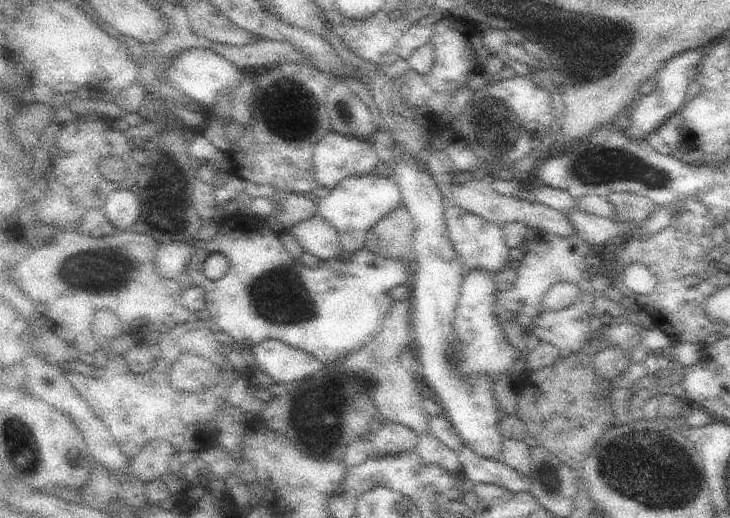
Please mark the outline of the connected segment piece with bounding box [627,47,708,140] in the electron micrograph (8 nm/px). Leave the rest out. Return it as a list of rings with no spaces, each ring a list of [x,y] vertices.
[[[701,47],[676,56],[670,60],[657,75],[657,86],[650,95],[641,96],[633,105],[630,126],[627,136],[633,140],[646,139],[652,132],[661,128],[676,112],[682,111],[686,104],[687,91],[693,82],[697,81],[701,62],[704,61],[708,48]]]

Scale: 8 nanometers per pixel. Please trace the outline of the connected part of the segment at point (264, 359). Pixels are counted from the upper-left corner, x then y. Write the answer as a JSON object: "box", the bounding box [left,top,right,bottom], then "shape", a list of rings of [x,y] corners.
{"box":[250,339,324,385],"shape":[[[269,339],[251,348],[251,356],[254,356],[250,360],[258,369],[261,369],[264,373],[270,375],[274,379],[274,383],[290,385],[295,381],[304,380],[304,378],[310,378],[314,376],[318,370],[324,368],[324,364],[317,360],[312,354],[302,351],[301,349],[283,344],[277,339]]]}

